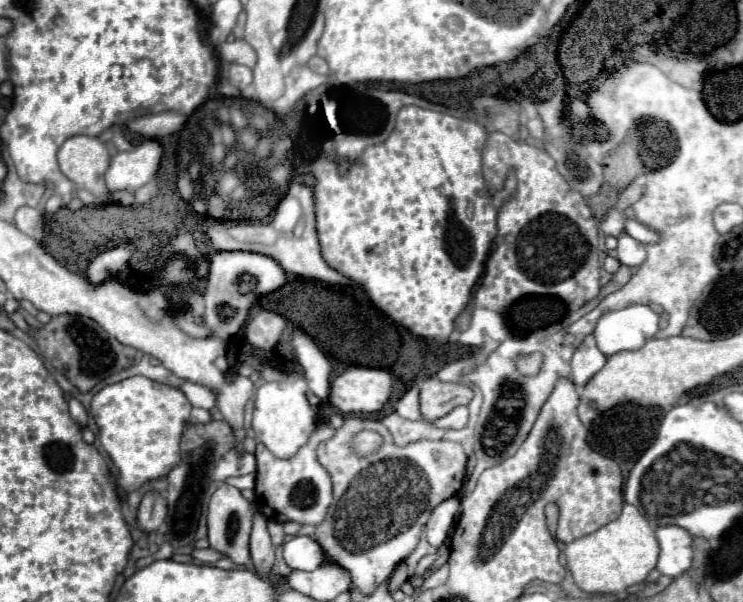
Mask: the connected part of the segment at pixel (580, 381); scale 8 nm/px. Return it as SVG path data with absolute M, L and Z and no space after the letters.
M589 335L585 341L577 347L573 359L571 359L571 377L575 385L585 385L603 365L607 357L597 349L595 337Z

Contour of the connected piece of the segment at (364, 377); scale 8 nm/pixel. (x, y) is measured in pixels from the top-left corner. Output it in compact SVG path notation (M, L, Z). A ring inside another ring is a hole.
M349 367L345 371L345 381L349 381L349 385L345 385L345 397L341 397L341 385L337 385L337 381L341 381L341 377L335 377L335 381L331 383L329 401L335 407L339 407L343 415L380 411L389 399L393 384L389 371L371 369L371 367ZM333 393L337 393L337 397L333 397ZM371 397L378 397L378 410L368 409L371 405ZM359 405L361 405L360 413L351 412L359 411Z

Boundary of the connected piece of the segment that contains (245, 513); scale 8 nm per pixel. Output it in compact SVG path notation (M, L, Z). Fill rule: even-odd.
M221 485L209 503L209 513L207 513L207 529L209 529L209 547L223 553L237 565L247 565L251 561L249 555L249 535L251 535L251 519L255 513L255 505L245 501L243 495L231 487L231 485Z

